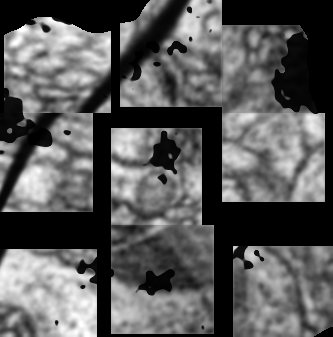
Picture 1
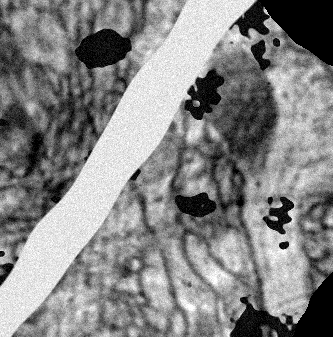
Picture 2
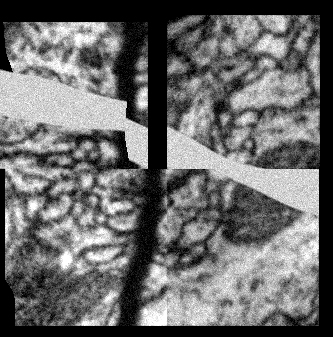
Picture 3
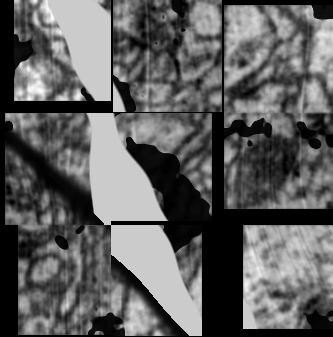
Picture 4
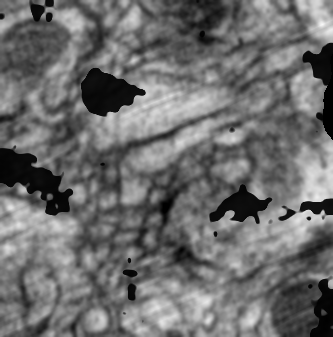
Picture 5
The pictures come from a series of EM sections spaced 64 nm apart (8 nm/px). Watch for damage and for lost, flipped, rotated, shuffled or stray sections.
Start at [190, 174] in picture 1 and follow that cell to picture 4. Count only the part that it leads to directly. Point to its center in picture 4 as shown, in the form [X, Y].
[270, 98]

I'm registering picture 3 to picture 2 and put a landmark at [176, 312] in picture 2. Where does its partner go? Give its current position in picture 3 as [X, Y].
[119, 247]

